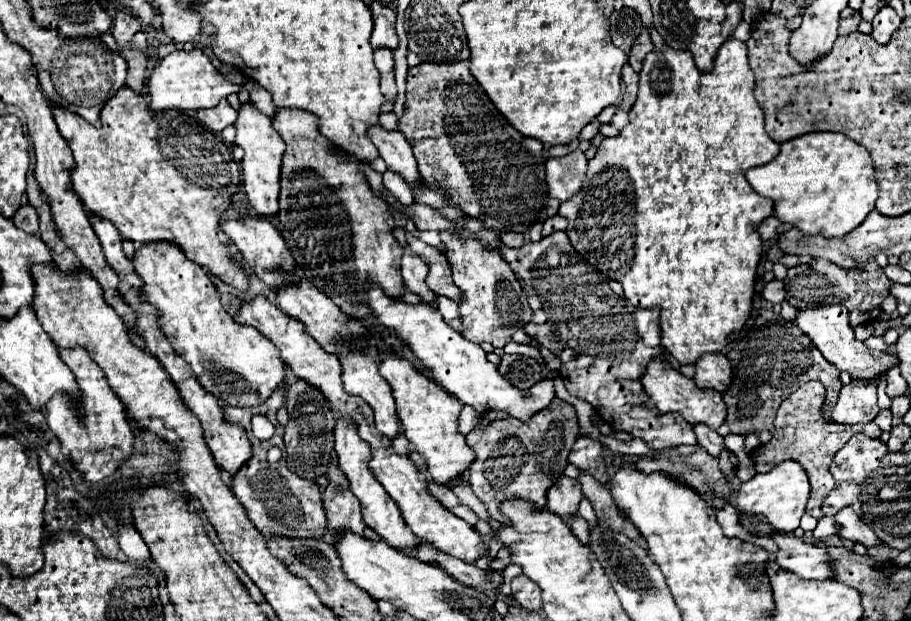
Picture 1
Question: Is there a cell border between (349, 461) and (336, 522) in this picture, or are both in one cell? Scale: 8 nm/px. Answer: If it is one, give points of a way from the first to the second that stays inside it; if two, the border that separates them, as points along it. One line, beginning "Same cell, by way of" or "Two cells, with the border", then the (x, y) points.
Two cells, with the border (336, 456), (339, 467), (350, 481), (350, 490), (361, 504), (361, 515), (367, 527)

